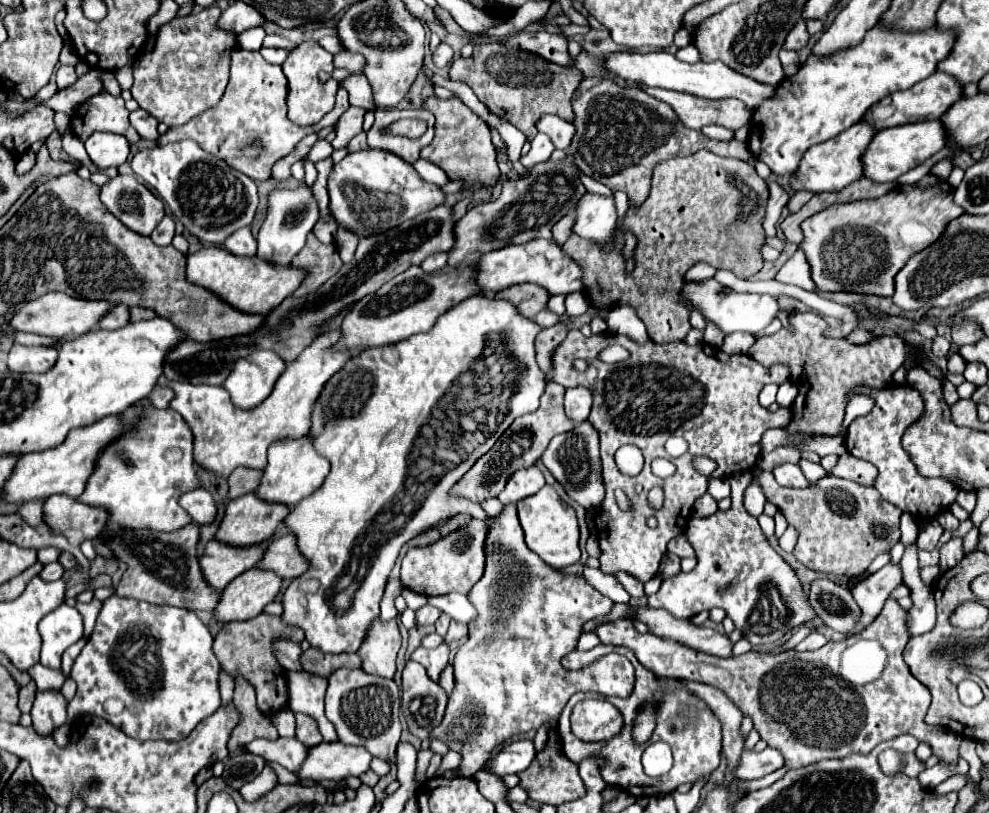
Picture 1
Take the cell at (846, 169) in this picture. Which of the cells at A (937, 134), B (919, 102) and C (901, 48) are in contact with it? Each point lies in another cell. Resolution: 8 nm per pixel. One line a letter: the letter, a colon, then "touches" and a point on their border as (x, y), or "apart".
A: touches (864, 151)
B: touches (871, 123)
C: touches (823, 141)

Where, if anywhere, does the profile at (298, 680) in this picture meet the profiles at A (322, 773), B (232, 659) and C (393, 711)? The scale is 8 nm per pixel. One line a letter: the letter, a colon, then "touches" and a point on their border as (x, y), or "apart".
A: touches (330, 741)
B: touches (287, 687)
C: touches (325, 711)

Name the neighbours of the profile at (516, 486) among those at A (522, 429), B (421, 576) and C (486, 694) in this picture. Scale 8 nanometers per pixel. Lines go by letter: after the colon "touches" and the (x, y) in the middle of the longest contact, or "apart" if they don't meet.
A: touches (510, 477)
B: apart
C: touches (510, 503)

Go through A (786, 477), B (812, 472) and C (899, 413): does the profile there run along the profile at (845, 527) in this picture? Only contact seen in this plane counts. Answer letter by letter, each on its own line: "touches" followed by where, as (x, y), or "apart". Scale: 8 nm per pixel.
A: touches (787, 486)
B: touches (818, 479)
C: touches (886, 499)

